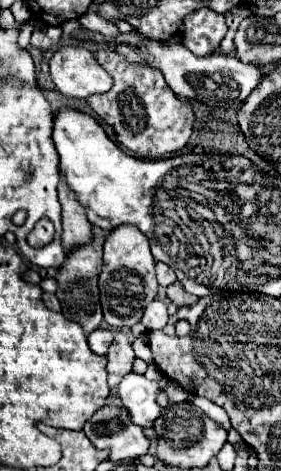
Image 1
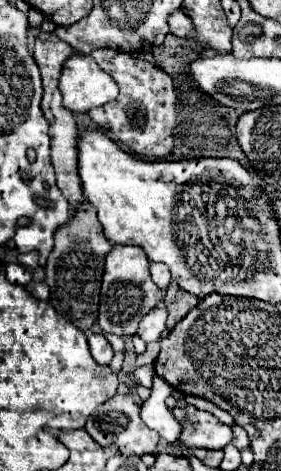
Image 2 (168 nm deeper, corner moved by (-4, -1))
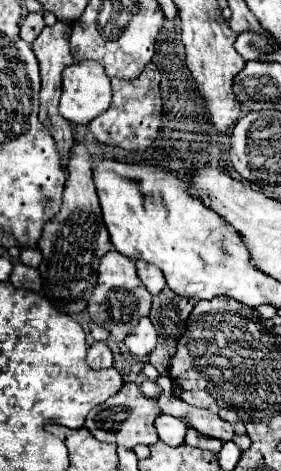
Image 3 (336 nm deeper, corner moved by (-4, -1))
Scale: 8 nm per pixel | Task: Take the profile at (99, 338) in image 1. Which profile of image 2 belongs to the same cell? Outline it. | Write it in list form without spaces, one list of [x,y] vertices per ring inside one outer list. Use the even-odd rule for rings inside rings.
[[[91,334],[89,336],[89,350],[91,350],[91,356],[95,358],[95,362],[101,366],[109,364],[113,358],[113,350],[109,348],[105,334]]]

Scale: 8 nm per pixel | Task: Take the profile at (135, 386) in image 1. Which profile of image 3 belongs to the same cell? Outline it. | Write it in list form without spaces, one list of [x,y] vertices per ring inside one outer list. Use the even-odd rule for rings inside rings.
[[[161,414],[157,420],[155,420],[155,428],[157,428],[157,434],[159,438],[167,444],[167,446],[181,446],[183,440],[185,440],[185,422],[183,420],[177,420],[175,416],[167,416],[167,414]]]

